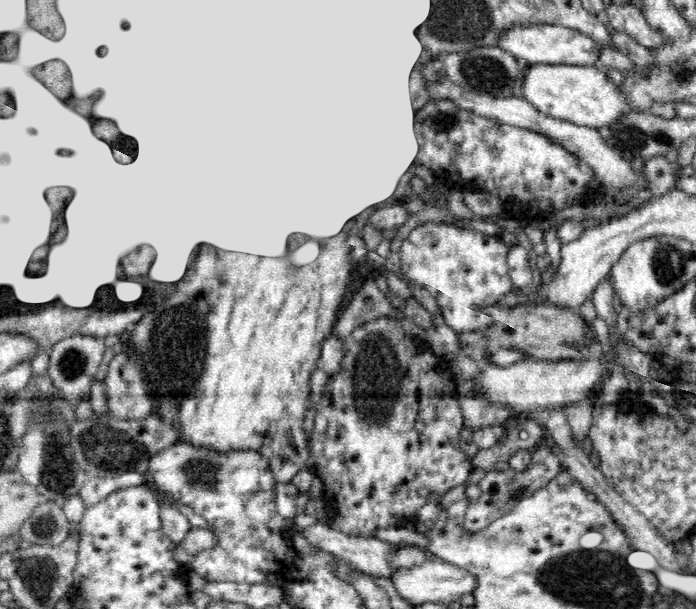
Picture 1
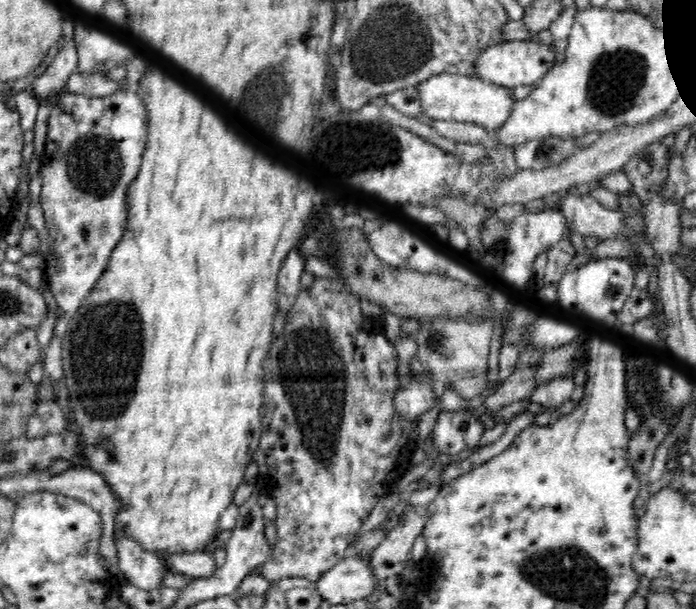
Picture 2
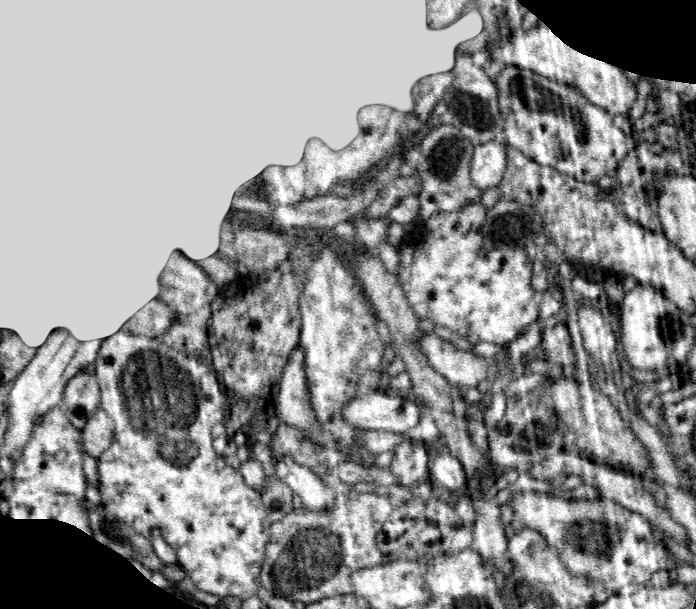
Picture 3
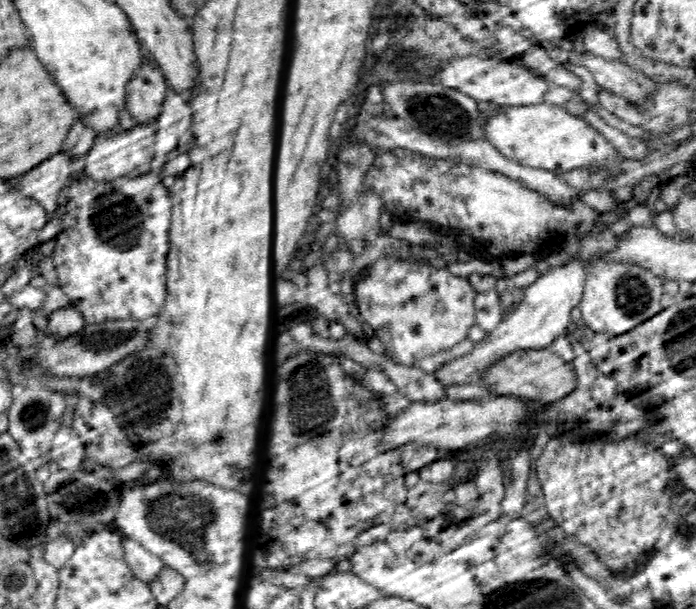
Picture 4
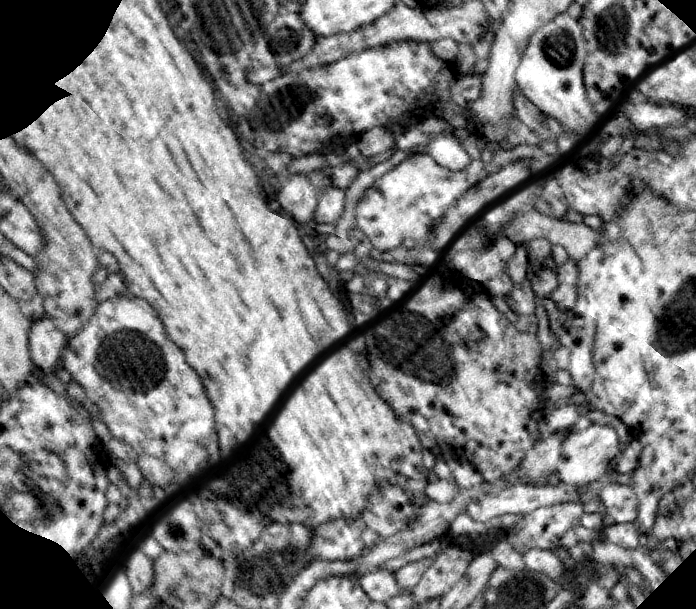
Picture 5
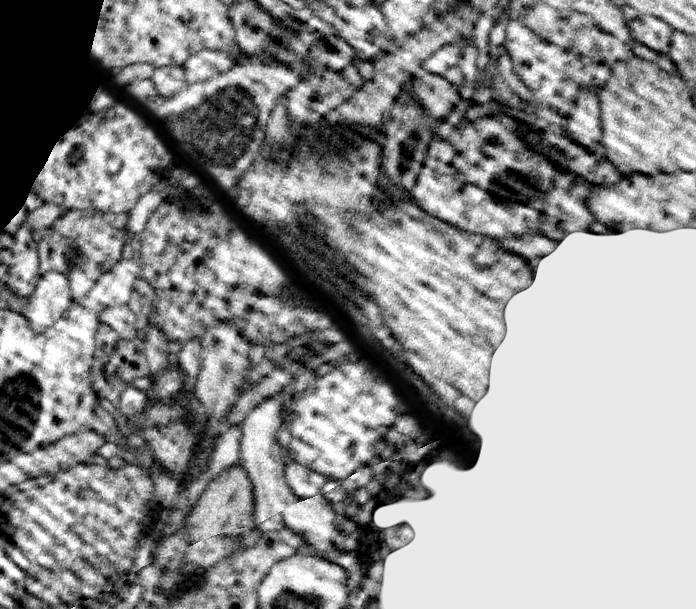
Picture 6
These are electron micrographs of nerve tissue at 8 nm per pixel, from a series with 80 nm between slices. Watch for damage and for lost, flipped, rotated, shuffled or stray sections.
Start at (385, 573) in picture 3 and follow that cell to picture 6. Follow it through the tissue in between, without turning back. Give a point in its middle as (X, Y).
(50, 300)

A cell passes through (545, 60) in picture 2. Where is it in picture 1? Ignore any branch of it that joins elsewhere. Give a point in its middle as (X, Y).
(546, 44)

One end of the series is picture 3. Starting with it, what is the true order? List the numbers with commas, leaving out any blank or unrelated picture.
3, 6, 4, 1, 5, 2

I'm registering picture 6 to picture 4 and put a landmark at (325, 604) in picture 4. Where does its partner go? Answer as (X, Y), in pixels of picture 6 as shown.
(94, 231)

